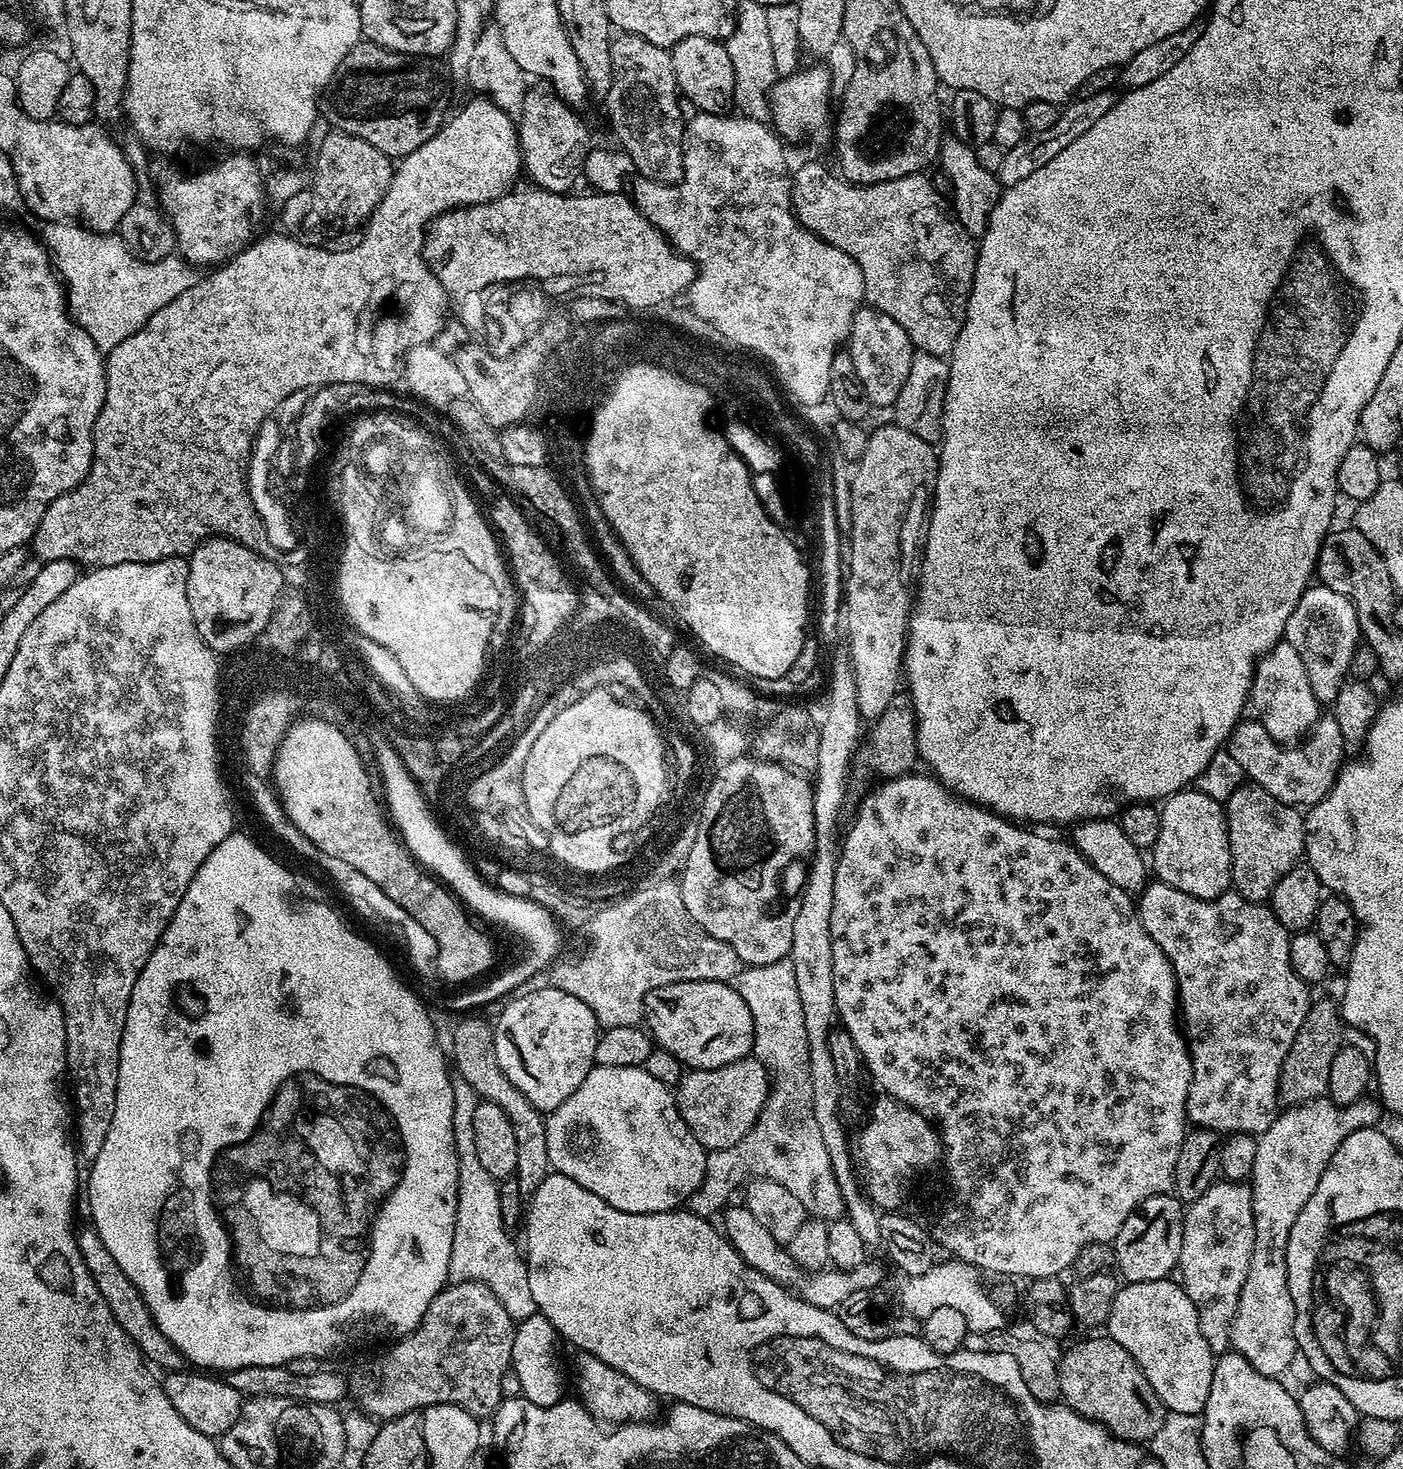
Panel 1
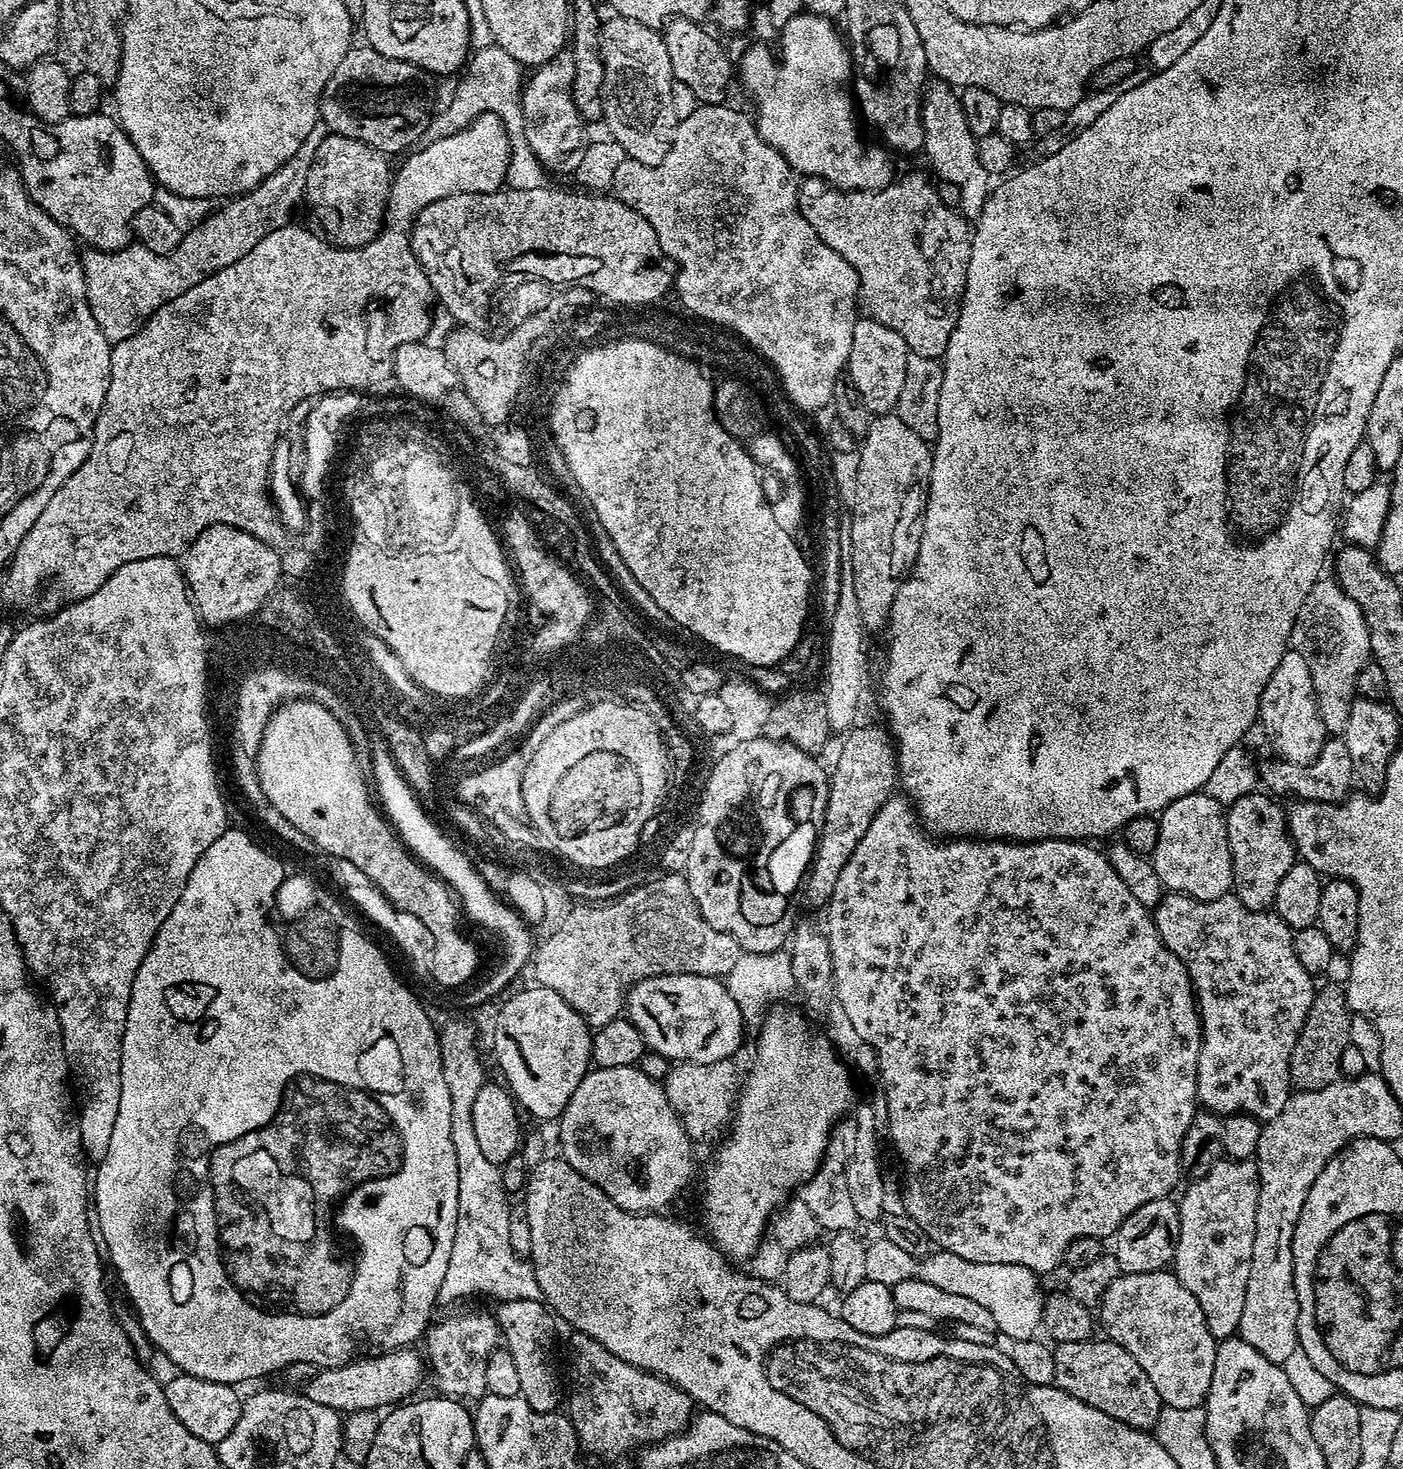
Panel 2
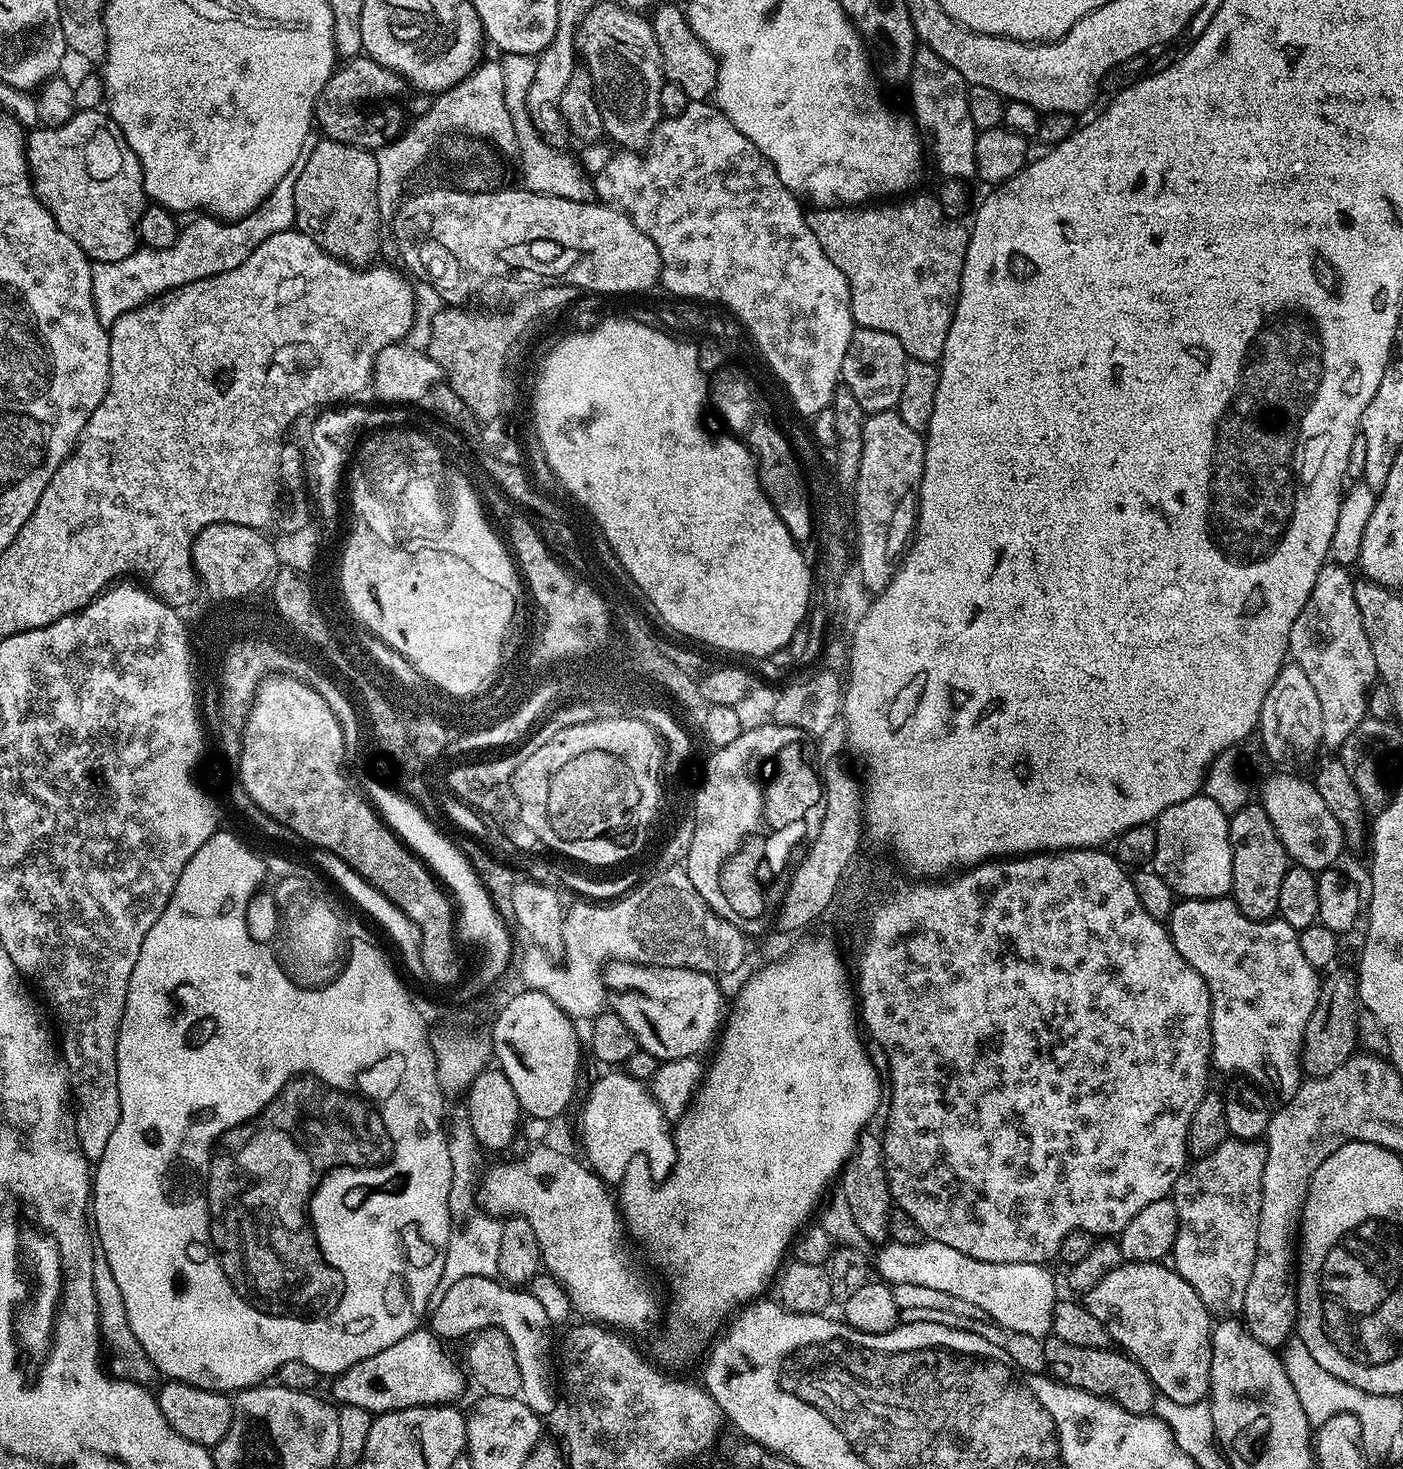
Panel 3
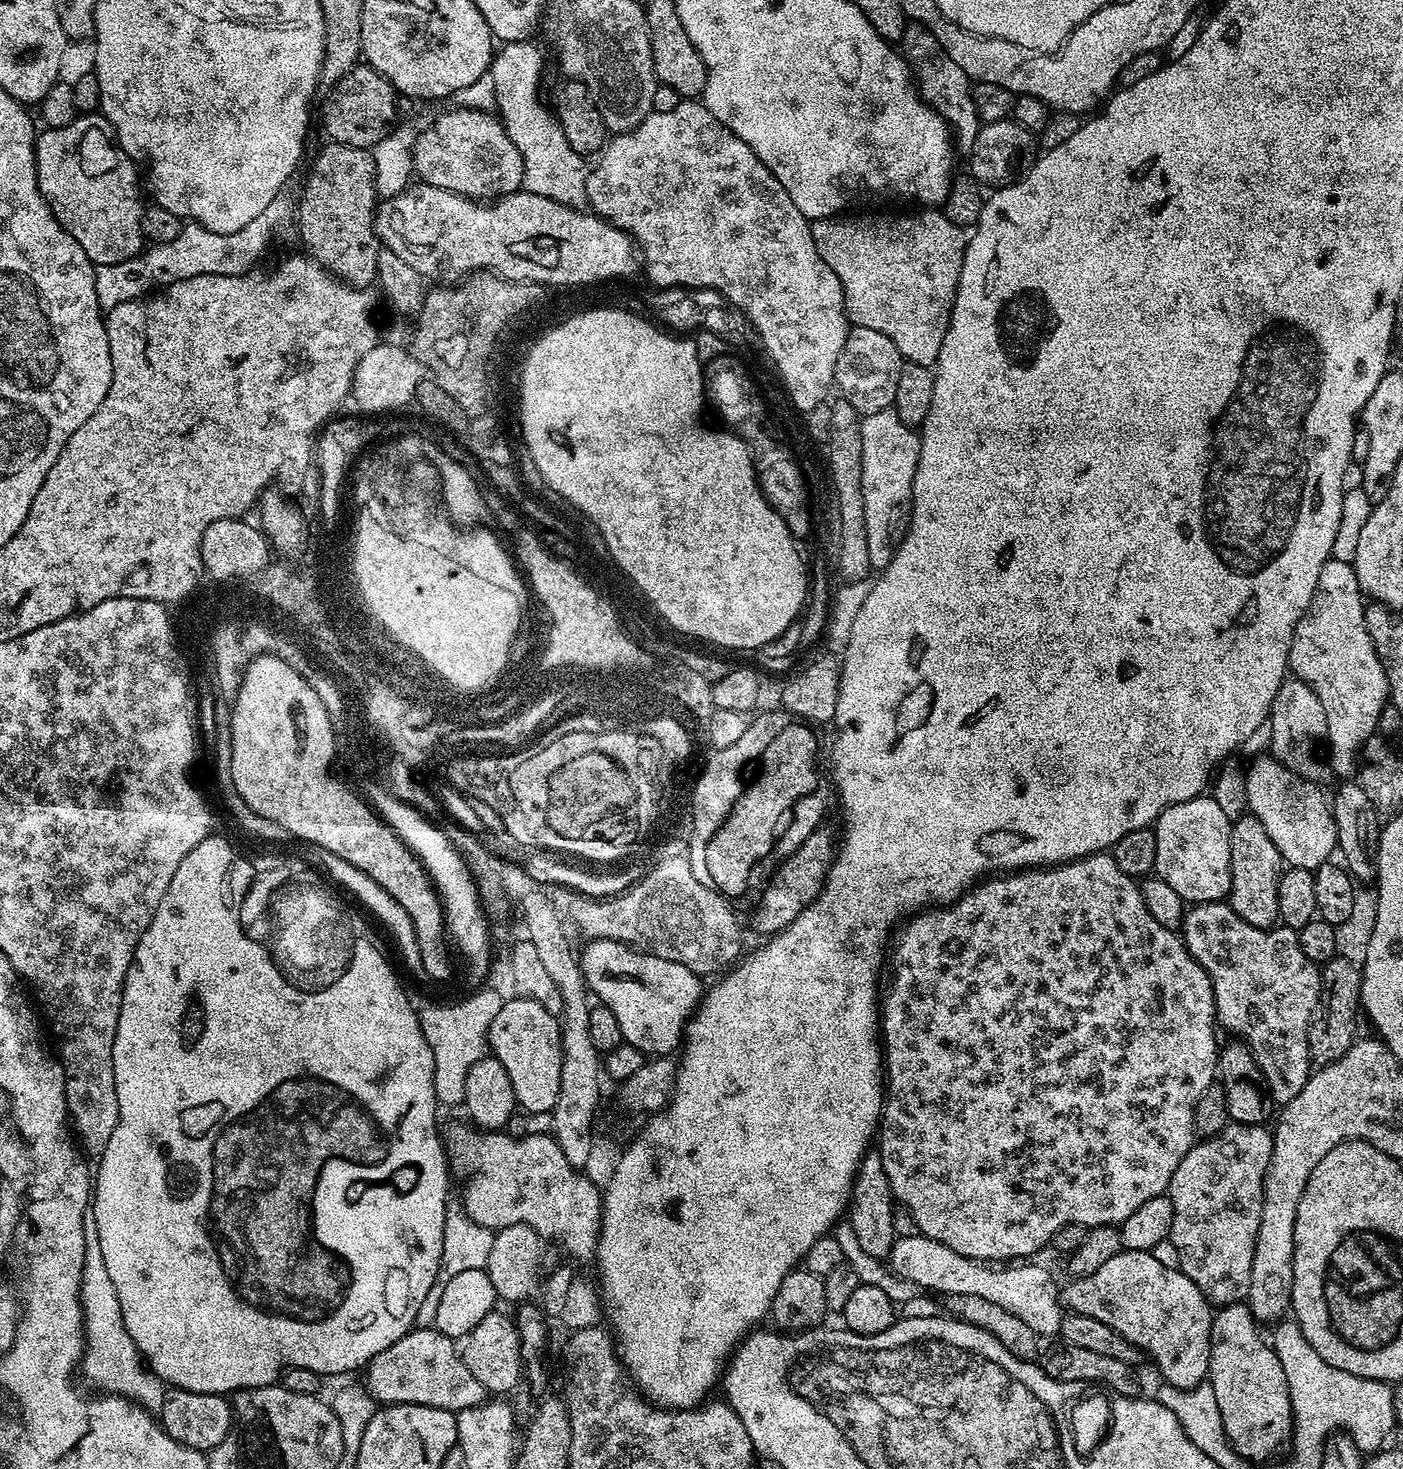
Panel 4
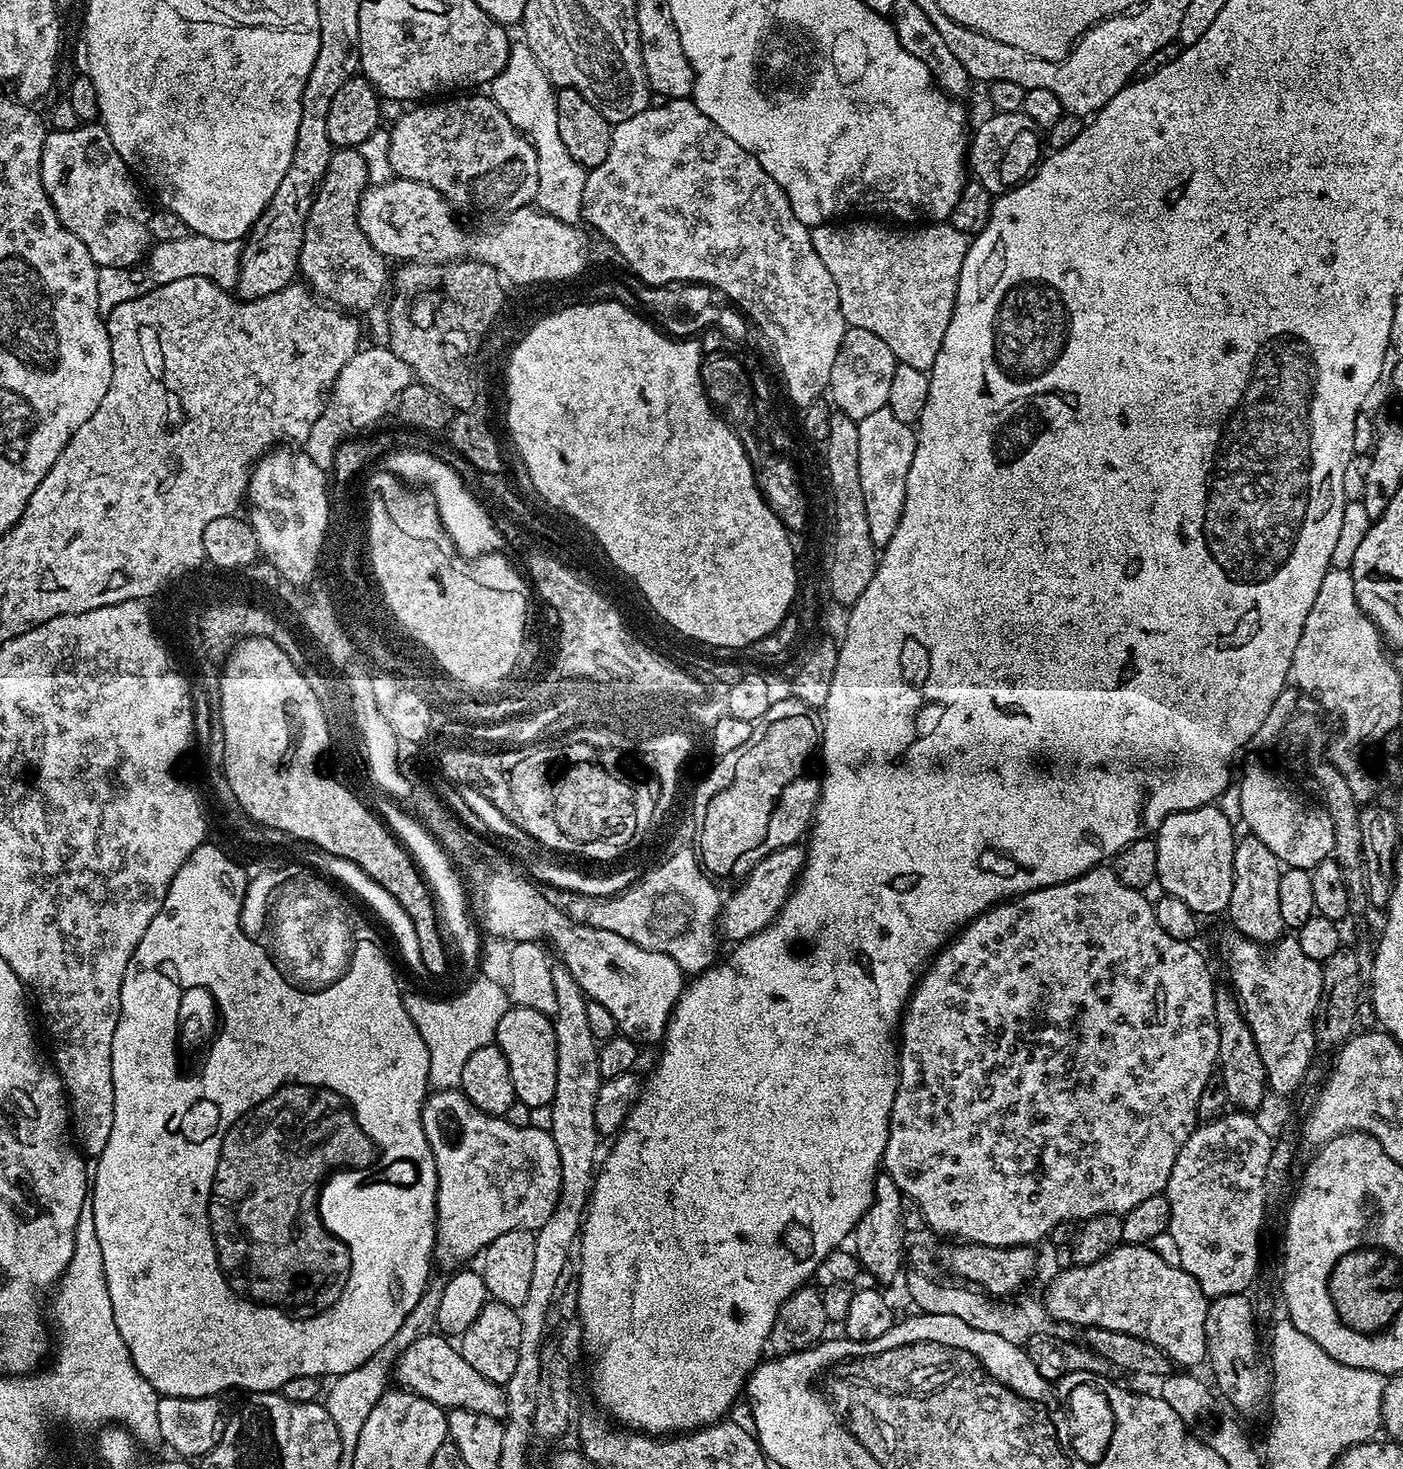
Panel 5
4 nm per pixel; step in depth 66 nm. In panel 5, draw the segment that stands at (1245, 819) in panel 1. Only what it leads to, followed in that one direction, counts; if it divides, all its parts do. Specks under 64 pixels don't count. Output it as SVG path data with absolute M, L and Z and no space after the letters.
M1251 834L1241 835L1234 850L1234 882L1230 890L1230 902L1226 909L1226 916L1232 919L1231 927L1245 936L1247 940L1258 942L1261 946L1271 946L1285 935L1286 929L1282 922L1282 913L1278 902L1278 882L1282 871L1282 861L1272 853L1270 846Z

